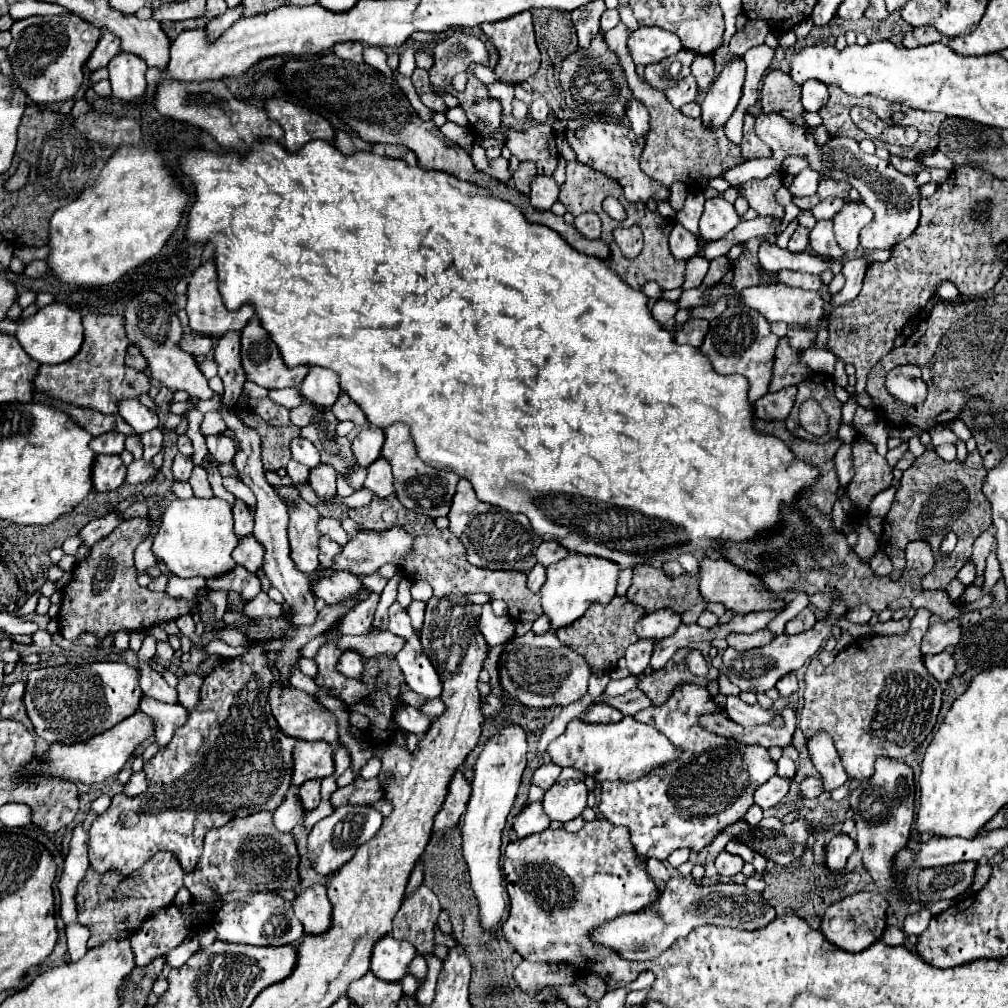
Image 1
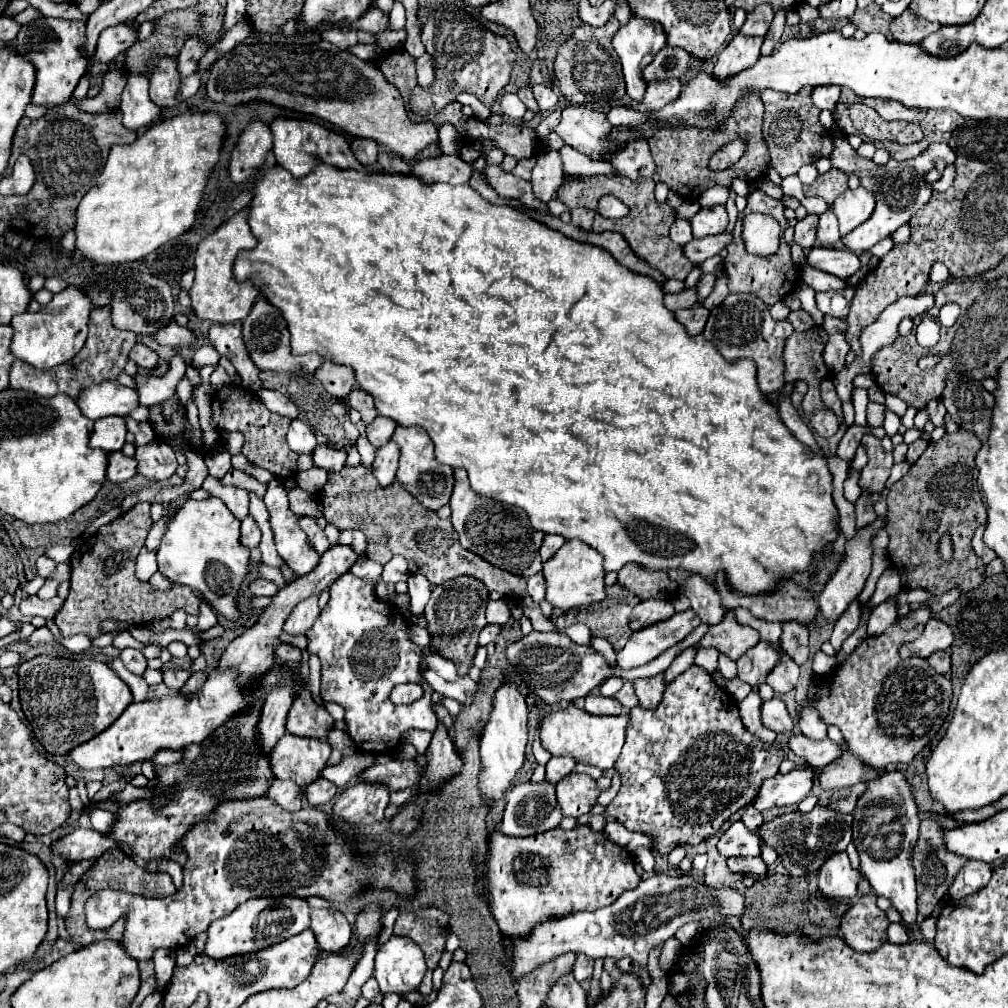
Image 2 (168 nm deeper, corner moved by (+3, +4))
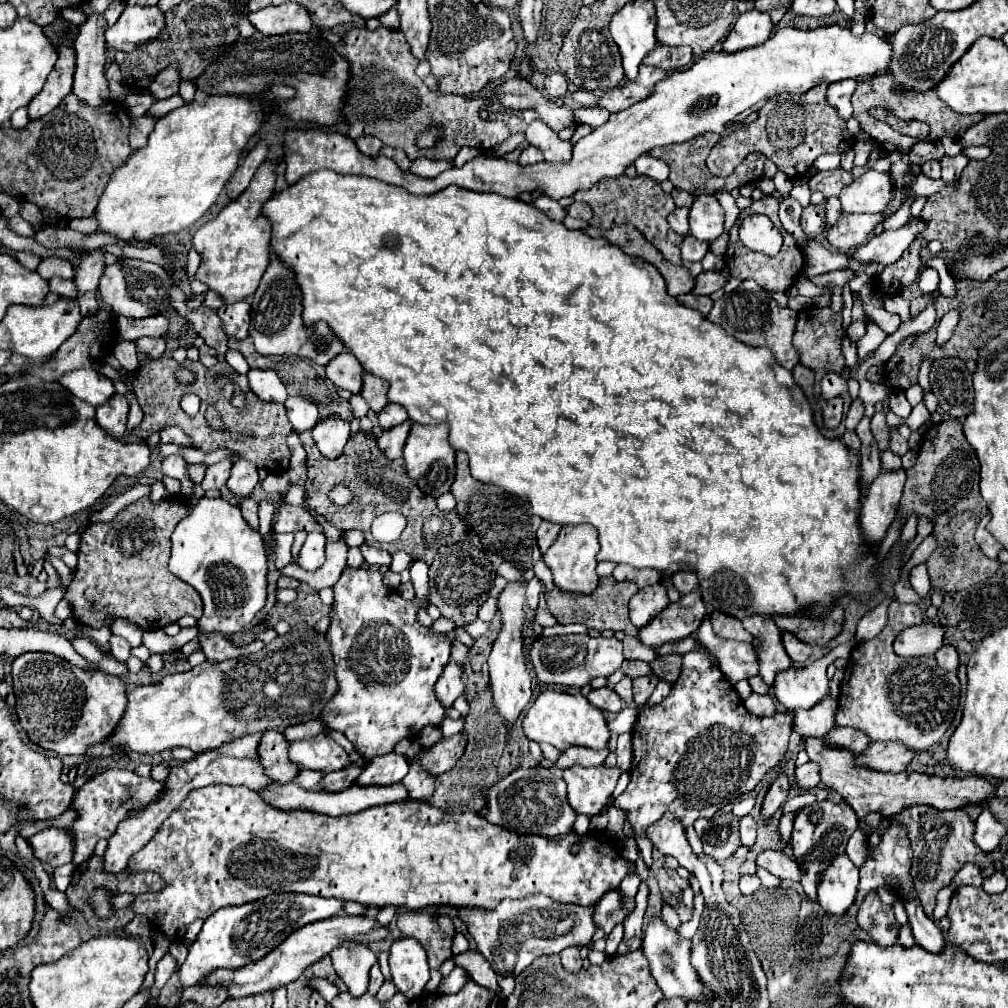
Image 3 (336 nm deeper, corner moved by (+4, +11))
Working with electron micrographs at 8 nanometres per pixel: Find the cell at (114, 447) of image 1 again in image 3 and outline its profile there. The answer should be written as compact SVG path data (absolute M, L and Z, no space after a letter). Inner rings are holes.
M116 393L114 399L110 399L110 403L104 403L102 407L96 409L98 425L118 439L124 439L126 419L128 419L128 401L124 395Z

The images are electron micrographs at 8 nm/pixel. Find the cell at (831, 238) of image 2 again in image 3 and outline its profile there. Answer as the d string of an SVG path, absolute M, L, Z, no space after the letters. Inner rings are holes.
M830 197L826 200L826 222L834 225L842 214L842 207L838 197Z

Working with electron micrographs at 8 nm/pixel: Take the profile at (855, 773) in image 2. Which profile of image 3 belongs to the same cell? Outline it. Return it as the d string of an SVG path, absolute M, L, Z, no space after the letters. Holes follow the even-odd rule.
M870 743L866 751L858 755L858 761L876 771L904 771L914 759L916 751L902 747L902 743Z

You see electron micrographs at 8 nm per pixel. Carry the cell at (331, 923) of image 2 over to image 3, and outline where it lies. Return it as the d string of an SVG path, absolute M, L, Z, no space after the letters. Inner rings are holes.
M344 943L336 947L330 957L338 977L346 983L348 993L362 997L368 991L368 971L376 963L372 949L358 943Z

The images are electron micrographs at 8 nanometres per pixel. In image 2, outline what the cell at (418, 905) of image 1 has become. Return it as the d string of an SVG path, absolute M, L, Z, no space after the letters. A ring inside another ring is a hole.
M425 906L417 912L403 914L395 922L397 936L409 936L423 950L427 966L437 968L445 950L445 936L449 932L449 918L435 906Z

